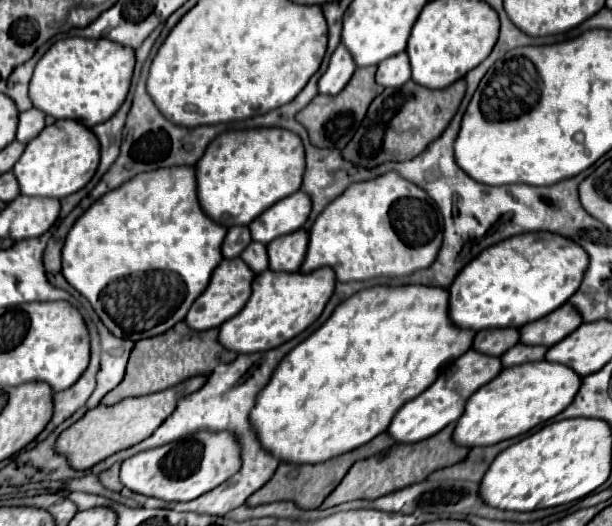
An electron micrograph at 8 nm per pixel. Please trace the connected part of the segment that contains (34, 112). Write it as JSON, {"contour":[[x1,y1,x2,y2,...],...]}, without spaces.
{"contour":[[29,109,19,113,19,125,17,125,17,141,19,143,29,143,33,137,37,137,41,133,41,129,45,127,45,113,39,109]]}

